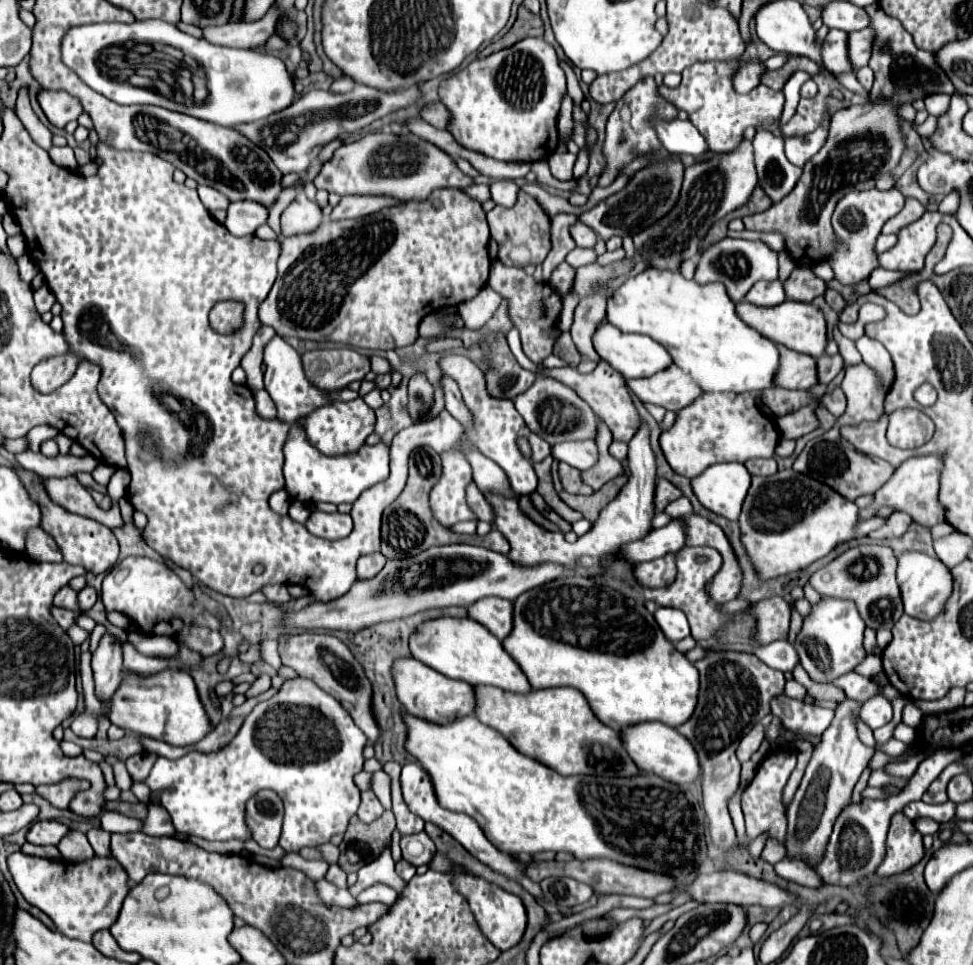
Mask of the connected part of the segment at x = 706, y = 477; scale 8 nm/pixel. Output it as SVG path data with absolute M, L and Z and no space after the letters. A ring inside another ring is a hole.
M737 462L717 464L709 466L701 478L693 478L691 486L707 510L737 522L743 500L751 486L751 474Z

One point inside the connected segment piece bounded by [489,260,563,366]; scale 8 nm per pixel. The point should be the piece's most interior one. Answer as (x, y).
(535, 307)

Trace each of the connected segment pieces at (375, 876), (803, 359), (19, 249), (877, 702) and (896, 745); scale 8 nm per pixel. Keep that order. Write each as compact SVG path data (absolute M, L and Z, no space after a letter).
M385 850L377 860L365 864L359 872L357 872L357 882L353 886L349 886L349 892L353 898L357 898L365 888L369 888L371 884L377 882L385 882L388 886L392 887L399 894L406 886L397 872L395 872L395 862L391 858L391 852Z
M785 346L781 350L781 374L777 374L777 384L789 390L809 390L819 384L817 362L807 354L793 352Z
M19 234L19 236L9 236L7 238L7 246L9 246L9 250L11 250L11 254L15 256L15 258L19 258L23 252L25 252L25 238Z
M873 696L861 706L861 720L871 728L877 730L885 726L893 718L893 708L891 702L883 696Z
M889 740L885 746L877 746L877 750L883 750L885 754L889 754L891 758L897 758L897 756L901 756L901 754L905 754L905 750L907 750L909 746L905 746L903 742L899 742L899 740Z

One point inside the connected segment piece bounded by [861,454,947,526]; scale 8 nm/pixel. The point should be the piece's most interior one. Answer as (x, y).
(914, 488)

